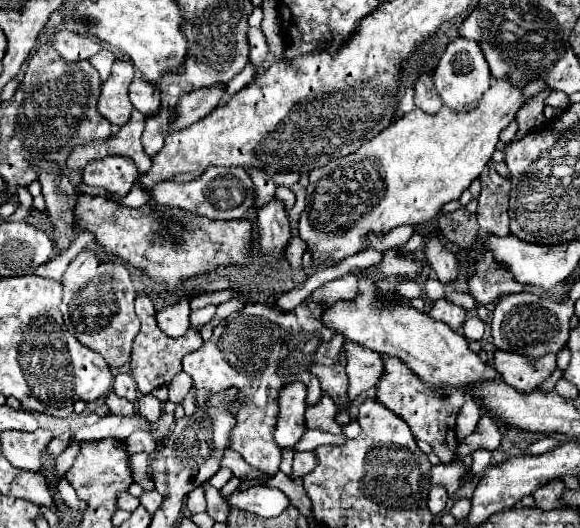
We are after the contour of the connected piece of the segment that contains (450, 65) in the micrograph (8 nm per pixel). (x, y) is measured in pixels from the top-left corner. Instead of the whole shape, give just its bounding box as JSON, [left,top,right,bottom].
[434,36,490,108]

